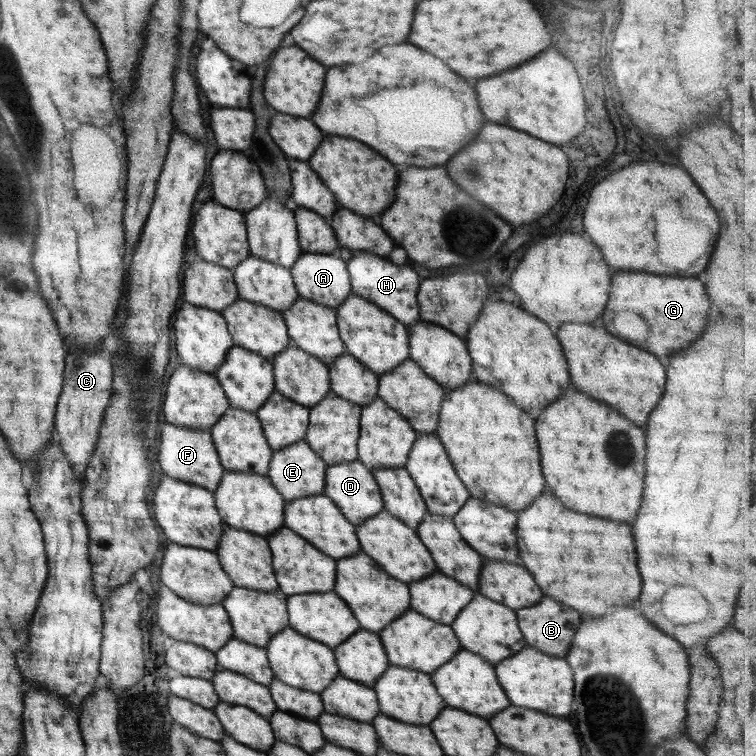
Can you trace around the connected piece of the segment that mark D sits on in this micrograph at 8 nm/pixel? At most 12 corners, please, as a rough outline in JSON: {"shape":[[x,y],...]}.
{"shape":[[358,460],[327,466],[322,494],[353,526],[384,510]]}

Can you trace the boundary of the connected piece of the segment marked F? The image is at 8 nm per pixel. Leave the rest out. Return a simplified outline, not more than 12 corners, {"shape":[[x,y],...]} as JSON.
{"shape":[[159,425],[157,462],[215,492],[224,468],[210,431]]}

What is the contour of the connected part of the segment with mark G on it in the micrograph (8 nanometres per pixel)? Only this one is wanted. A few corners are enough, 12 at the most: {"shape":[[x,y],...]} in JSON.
{"shape":[[617,272],[603,324],[657,358],[707,324],[693,278]]}

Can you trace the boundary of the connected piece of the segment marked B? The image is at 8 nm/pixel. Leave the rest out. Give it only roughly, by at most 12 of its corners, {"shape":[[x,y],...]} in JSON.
{"shape":[[551,598],[515,614],[527,647],[561,659],[581,624]]}

